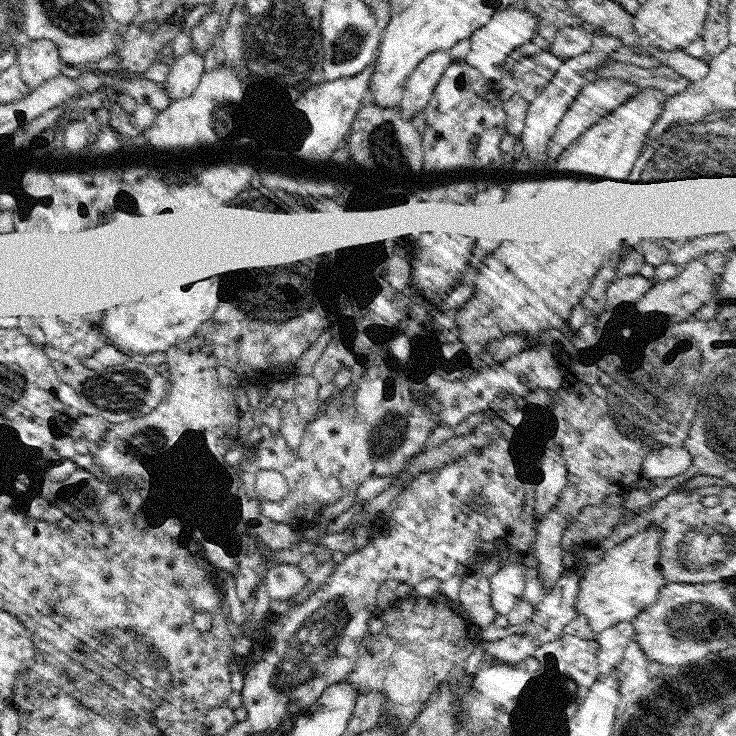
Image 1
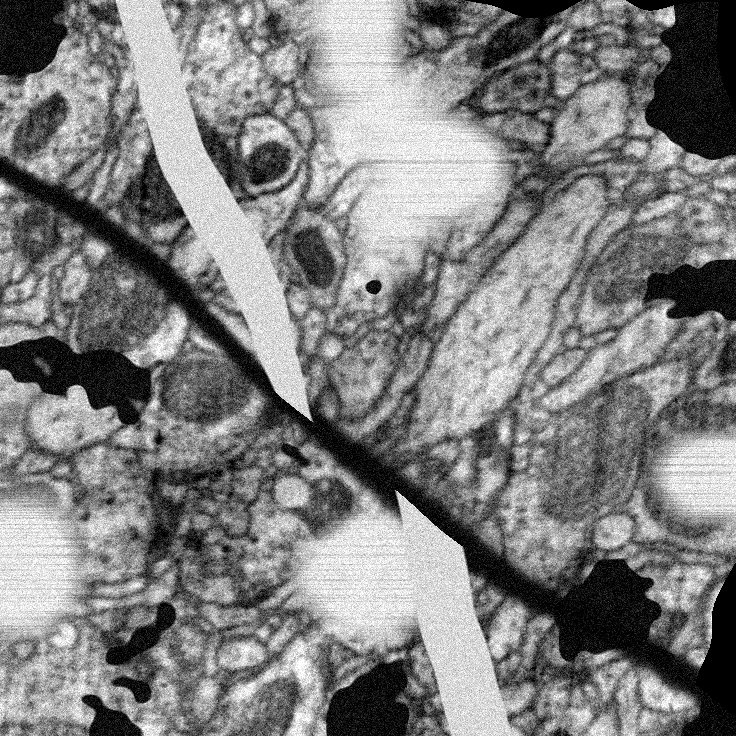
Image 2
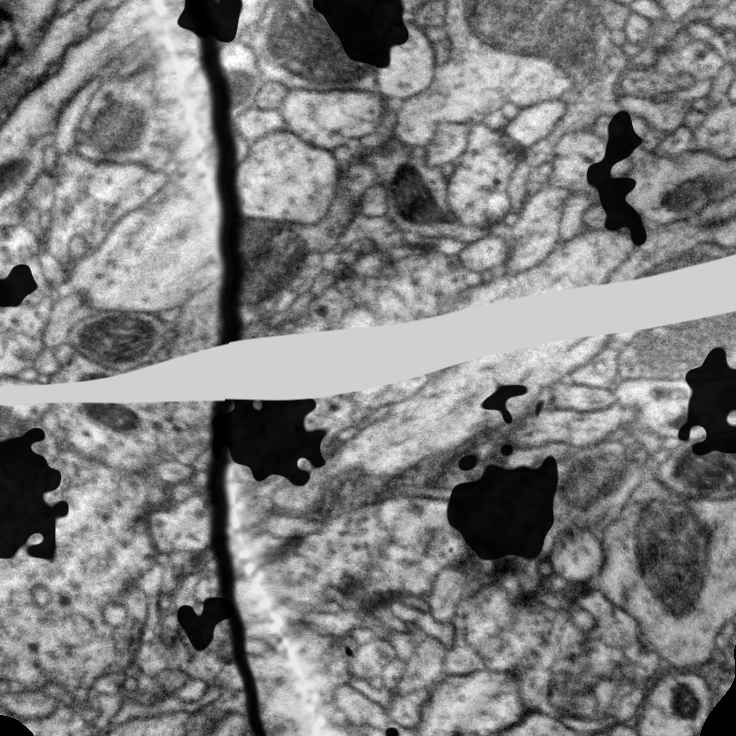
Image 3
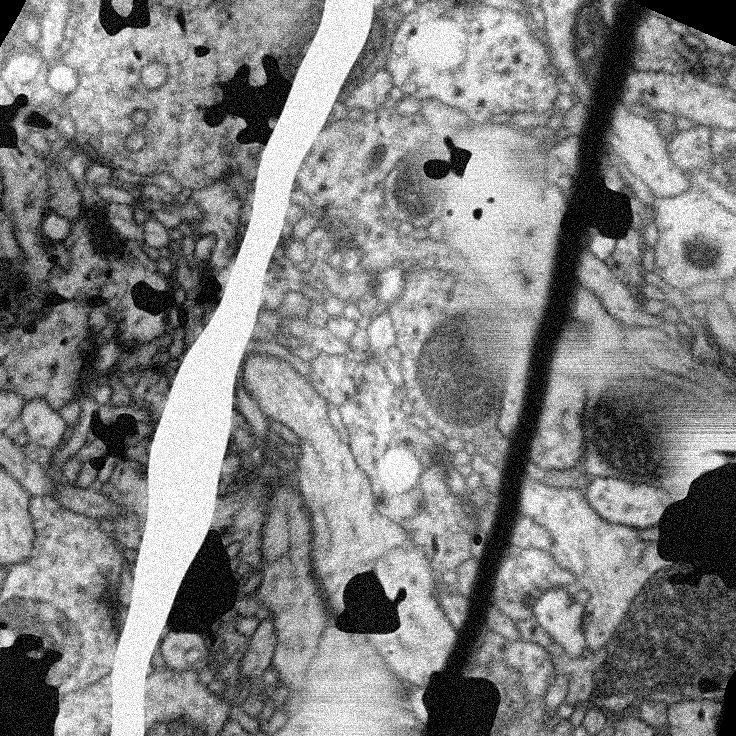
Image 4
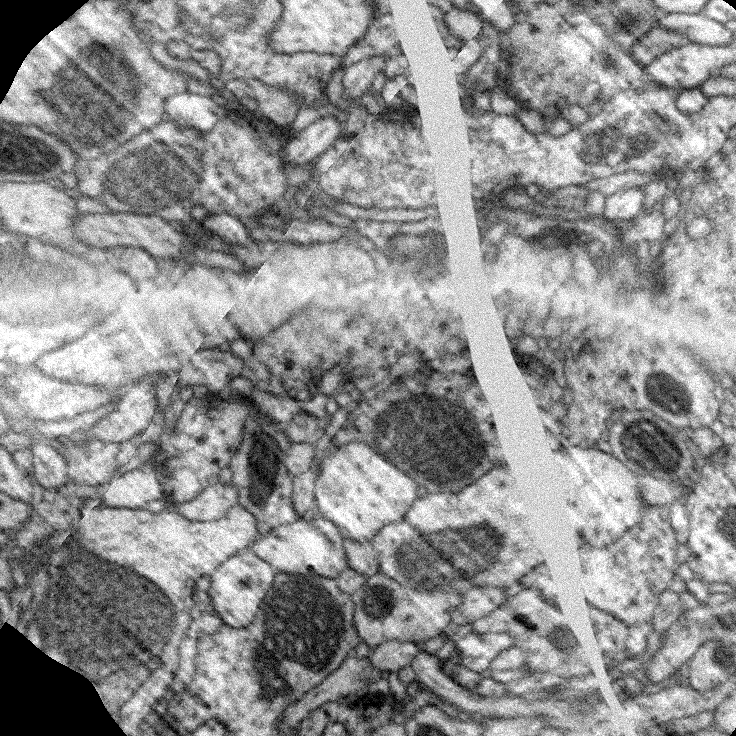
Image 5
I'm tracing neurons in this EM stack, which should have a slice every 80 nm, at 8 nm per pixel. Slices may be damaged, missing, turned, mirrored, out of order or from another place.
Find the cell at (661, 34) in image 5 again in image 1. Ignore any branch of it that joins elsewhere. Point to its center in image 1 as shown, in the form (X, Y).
(368, 708)

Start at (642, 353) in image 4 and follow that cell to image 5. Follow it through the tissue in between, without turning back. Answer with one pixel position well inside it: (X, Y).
(352, 674)

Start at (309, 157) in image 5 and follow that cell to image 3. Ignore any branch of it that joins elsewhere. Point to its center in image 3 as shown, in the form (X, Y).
(450, 586)

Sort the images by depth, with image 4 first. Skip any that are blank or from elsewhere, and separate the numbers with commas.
4, 3, 5, 1, 2

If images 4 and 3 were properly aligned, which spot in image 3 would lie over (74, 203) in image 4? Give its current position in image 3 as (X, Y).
(173, 675)

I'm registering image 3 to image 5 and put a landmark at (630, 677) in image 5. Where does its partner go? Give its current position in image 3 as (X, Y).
(55, 100)

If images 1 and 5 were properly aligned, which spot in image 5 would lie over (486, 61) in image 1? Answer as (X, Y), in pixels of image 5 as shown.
(144, 483)

